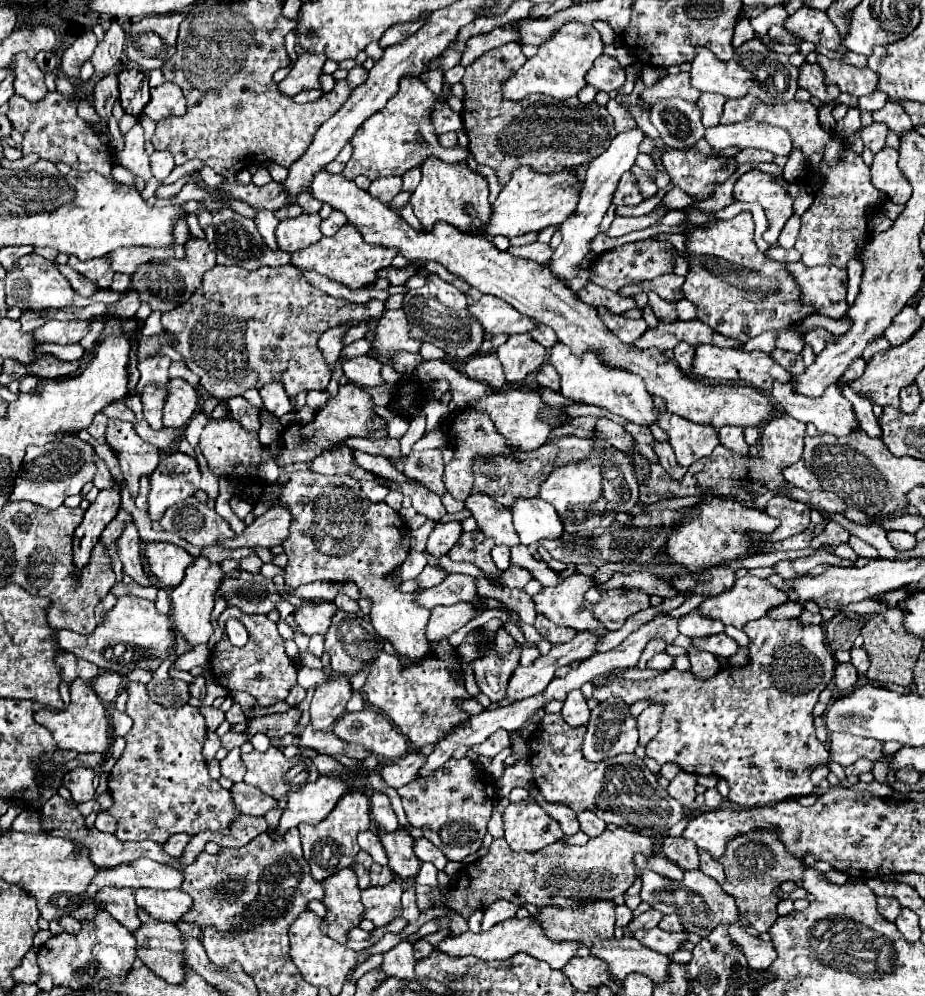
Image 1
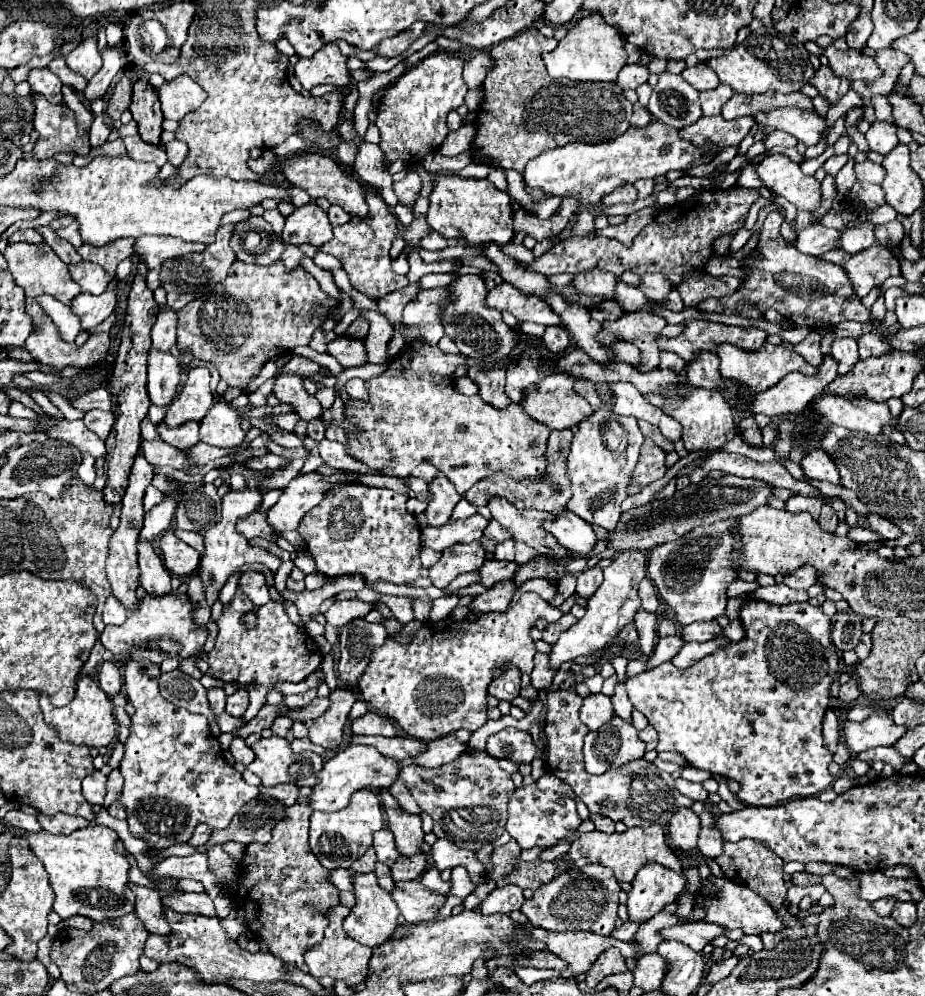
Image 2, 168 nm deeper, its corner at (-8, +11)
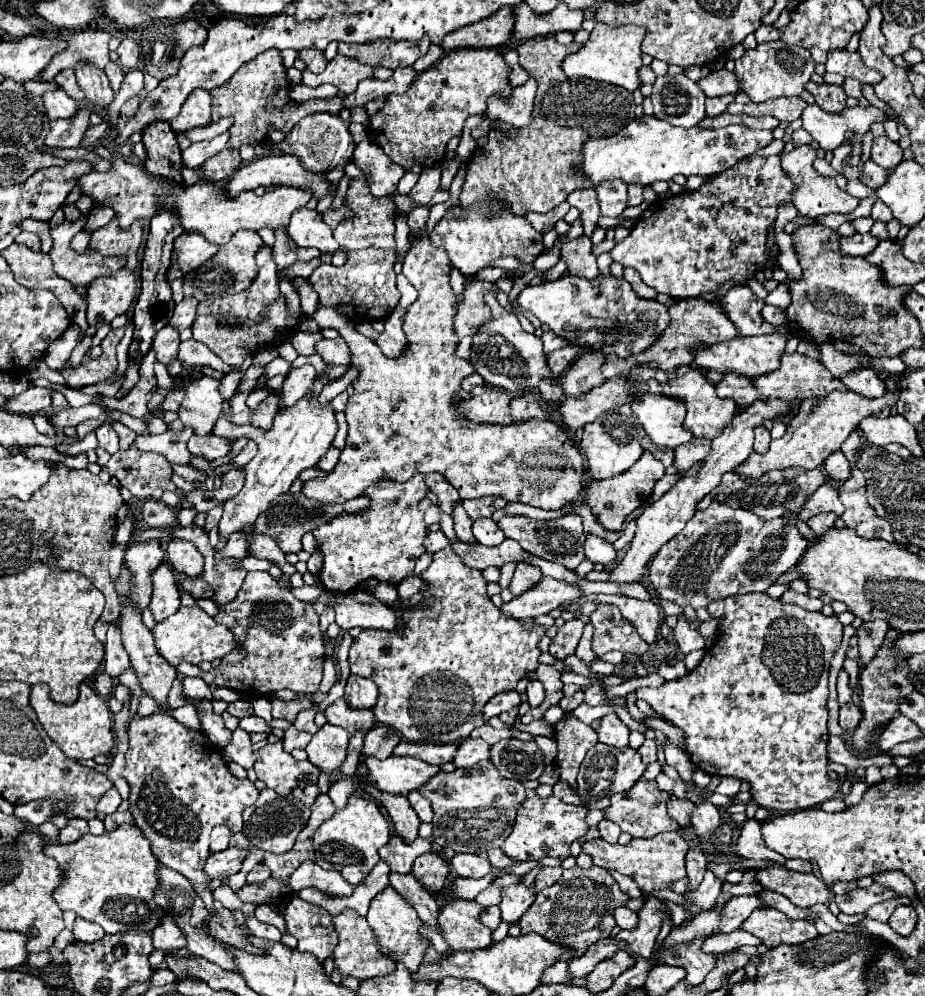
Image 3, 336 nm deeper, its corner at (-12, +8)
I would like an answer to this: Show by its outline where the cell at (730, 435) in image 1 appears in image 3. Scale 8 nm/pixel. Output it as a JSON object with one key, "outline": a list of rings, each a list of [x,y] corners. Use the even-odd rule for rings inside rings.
{"outline":[[[756,427],[754,433],[756,433],[754,451],[756,451],[756,453],[764,453],[764,451],[768,449],[768,445],[770,445],[770,433],[768,433],[766,427]]]}

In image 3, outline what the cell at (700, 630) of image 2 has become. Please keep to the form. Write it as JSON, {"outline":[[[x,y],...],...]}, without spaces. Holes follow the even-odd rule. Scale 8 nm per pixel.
{"outline":[[[680,615],[680,621],[674,627],[674,639],[676,639],[676,643],[678,643],[678,647],[680,647],[680,651],[684,655],[688,655],[688,653],[704,647],[704,641],[702,641],[700,633],[698,631],[692,631],[688,627],[688,621],[686,621],[684,615]]]}

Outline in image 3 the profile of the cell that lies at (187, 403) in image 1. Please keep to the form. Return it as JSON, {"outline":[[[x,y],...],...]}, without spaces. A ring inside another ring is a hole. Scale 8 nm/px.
{"outline":[[[200,377],[186,387],[184,401],[178,415],[186,427],[192,427],[196,435],[208,435],[222,413],[222,395],[218,391],[220,381]]]}

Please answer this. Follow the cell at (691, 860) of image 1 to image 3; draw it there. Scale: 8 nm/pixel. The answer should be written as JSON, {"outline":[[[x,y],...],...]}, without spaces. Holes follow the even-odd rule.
{"outline":[[[670,795],[668,799],[668,815],[680,823],[680,827],[686,827],[690,823],[690,813],[694,811],[694,803],[688,799],[678,799],[676,795]]]}

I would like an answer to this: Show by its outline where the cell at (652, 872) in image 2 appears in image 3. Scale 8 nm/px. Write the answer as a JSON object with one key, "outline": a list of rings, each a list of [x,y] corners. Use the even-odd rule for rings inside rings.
{"outline":[[[646,897],[646,903],[642,907],[642,911],[638,913],[638,929],[632,931],[620,931],[614,941],[624,941],[628,943],[626,953],[630,953],[632,957],[642,957],[642,959],[650,959],[652,955],[652,947],[654,941],[660,933],[664,915],[660,913],[660,907],[664,907],[664,903],[656,897]]]}

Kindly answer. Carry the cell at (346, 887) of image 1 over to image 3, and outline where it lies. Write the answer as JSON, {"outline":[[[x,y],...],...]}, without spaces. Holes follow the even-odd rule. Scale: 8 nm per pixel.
{"outline":[[[386,887],[384,891],[380,891],[374,901],[370,903],[370,911],[366,915],[376,939],[378,939],[378,945],[382,949],[382,953],[386,955],[392,955],[394,961],[398,963],[404,963],[408,967],[408,971],[416,973],[420,963],[424,961],[424,955],[426,955],[426,949],[430,945],[430,939],[422,935],[422,927],[424,923],[420,921],[420,917],[416,915],[414,907],[404,899],[400,897],[392,887]]]}

